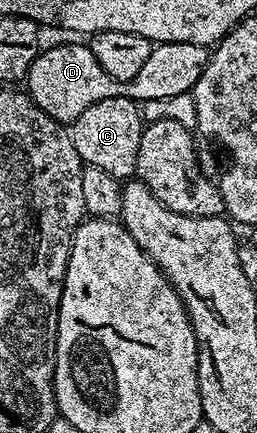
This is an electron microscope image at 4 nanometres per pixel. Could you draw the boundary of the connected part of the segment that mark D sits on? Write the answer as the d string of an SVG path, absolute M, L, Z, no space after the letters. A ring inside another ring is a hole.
M64 44L46 51L40 51L31 63L26 76L27 92L41 110L63 125L73 124L84 110L100 99L113 96L120 83L112 80L87 44Z

